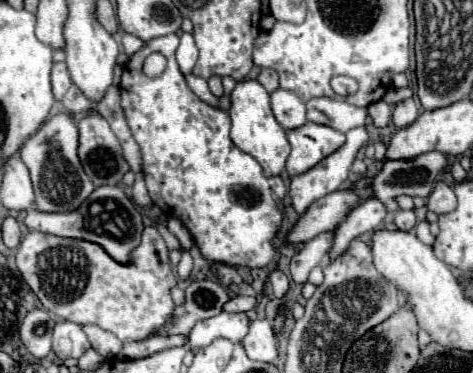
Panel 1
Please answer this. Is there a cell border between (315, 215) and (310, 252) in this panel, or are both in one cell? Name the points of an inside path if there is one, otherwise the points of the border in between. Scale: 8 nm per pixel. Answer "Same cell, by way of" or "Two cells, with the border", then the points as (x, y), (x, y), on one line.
Two cells, with the border (305, 243), (307, 241), (311, 241), (311, 239), (314, 239), (315, 237), (318, 237), (319, 233), (324, 233), (336, 228)

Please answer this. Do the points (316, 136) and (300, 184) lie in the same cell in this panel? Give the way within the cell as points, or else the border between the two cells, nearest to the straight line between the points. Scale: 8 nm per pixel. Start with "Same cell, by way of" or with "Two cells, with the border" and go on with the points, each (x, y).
Two cells, with the border (288, 177), (305, 173), (305, 171), (317, 165), (319, 161), (334, 153), (345, 143), (346, 134)

